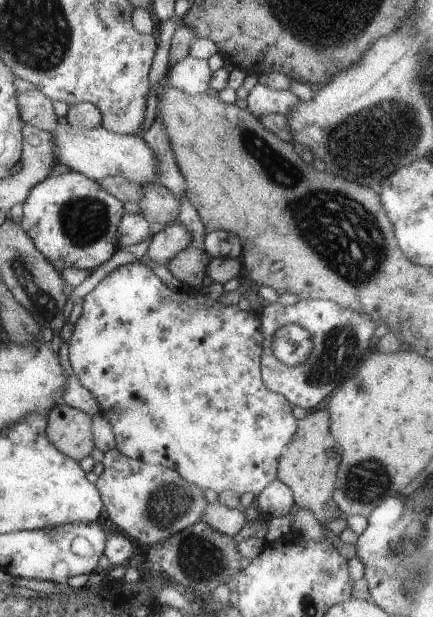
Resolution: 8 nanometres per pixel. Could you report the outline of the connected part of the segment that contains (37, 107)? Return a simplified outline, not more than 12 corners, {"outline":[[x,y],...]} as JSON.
{"outline":[[41,90],[17,91],[20,118],[54,132],[52,100]]}

